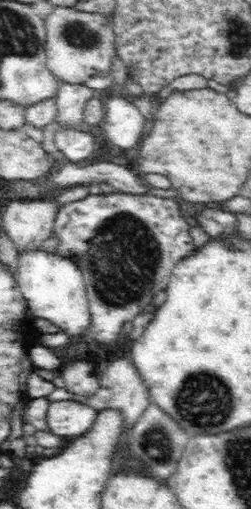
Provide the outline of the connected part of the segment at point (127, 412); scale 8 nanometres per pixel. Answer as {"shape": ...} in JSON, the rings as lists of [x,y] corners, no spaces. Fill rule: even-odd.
{"shape":[[[117,357],[111,360],[106,367],[106,372],[100,376],[100,386],[94,394],[89,397],[80,396],[80,394],[72,394],[66,388],[55,388],[54,392],[50,392],[46,399],[49,403],[60,400],[74,400],[80,403],[94,407],[96,410],[100,408],[119,408],[122,413],[125,428],[128,429],[144,412],[146,406],[151,404],[148,388],[143,382],[143,378],[139,376],[139,370],[135,368],[135,364],[126,357]]]}

